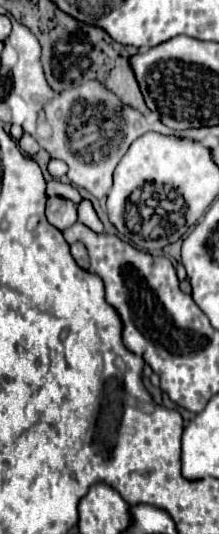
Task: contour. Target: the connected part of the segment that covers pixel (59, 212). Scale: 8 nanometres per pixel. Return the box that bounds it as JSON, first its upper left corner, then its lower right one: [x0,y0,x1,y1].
[47,196,77,230]

